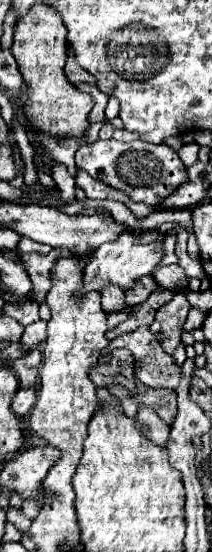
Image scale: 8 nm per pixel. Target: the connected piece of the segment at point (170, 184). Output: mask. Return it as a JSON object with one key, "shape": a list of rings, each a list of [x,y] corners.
{"shape":[[[97,140],[93,144],[81,144],[75,152],[75,164],[79,170],[85,170],[95,180],[109,184],[115,190],[125,192],[135,202],[145,202],[147,206],[157,206],[165,196],[177,190],[187,176],[187,168],[181,164],[175,150],[165,144],[149,144],[143,140],[133,142],[115,142],[115,140]]]}

